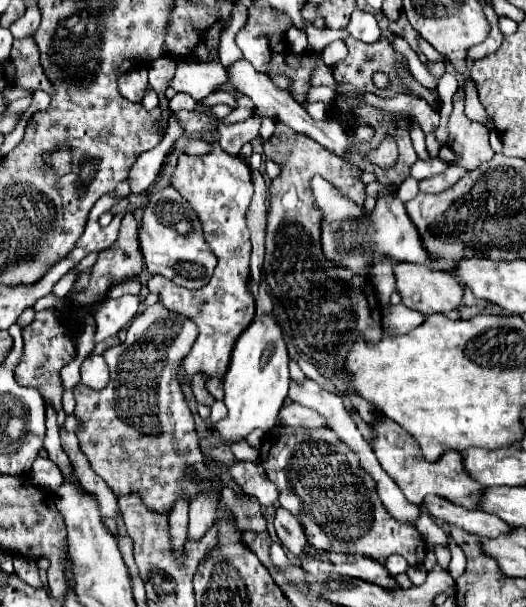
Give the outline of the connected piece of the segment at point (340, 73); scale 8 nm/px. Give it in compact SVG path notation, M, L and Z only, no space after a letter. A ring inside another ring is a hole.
M380 35L380 39L378 39L376 43L362 43L362 41L358 41L358 39L346 37L344 43L346 43L346 47L348 47L348 55L346 55L346 59L338 61L338 63L332 67L332 75L334 75L336 83L352 85L358 95L364 95L364 93L374 93L374 95L380 95L380 97L394 97L394 95L400 95L400 93L414 95L410 89L406 89L406 87L400 83L398 75L394 73L396 65L408 67L408 59L406 59L402 53L394 51L394 47L392 47L392 43L388 41L388 37ZM376 71L384 71L384 73L390 75L390 81L392 81L392 87L390 87L390 89L380 91L380 89L374 87L374 83L372 83L372 73L376 73Z

